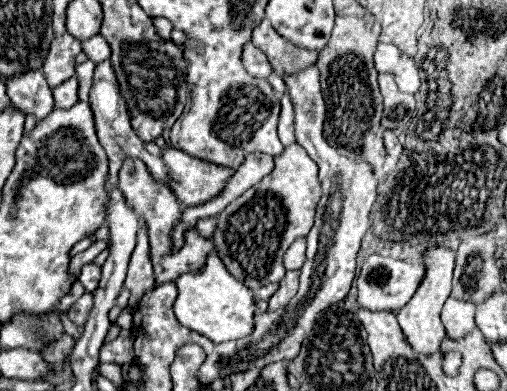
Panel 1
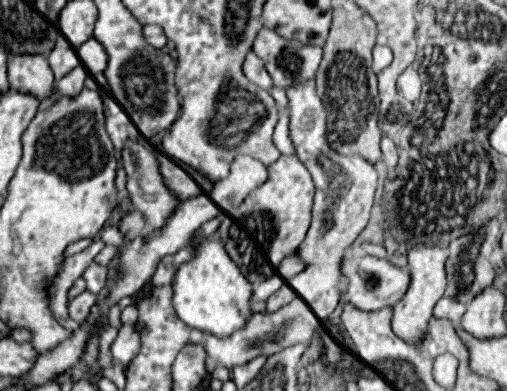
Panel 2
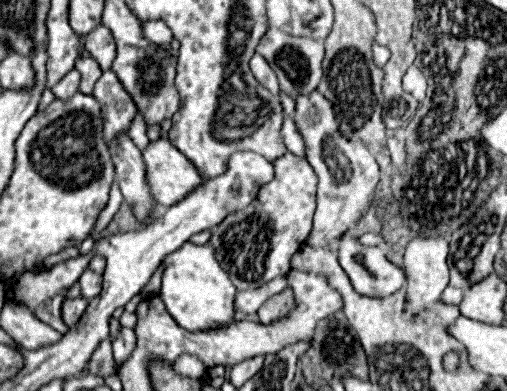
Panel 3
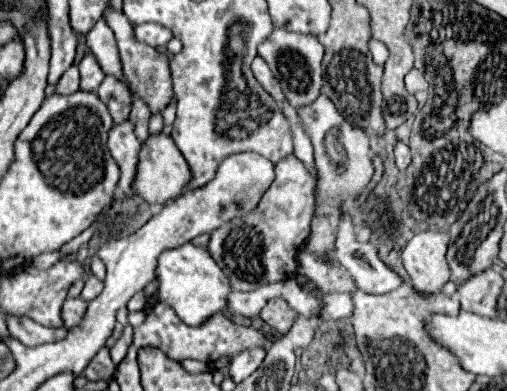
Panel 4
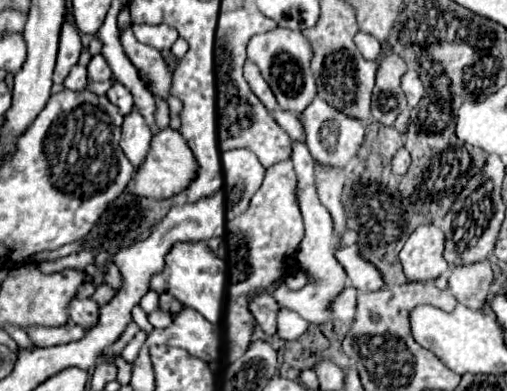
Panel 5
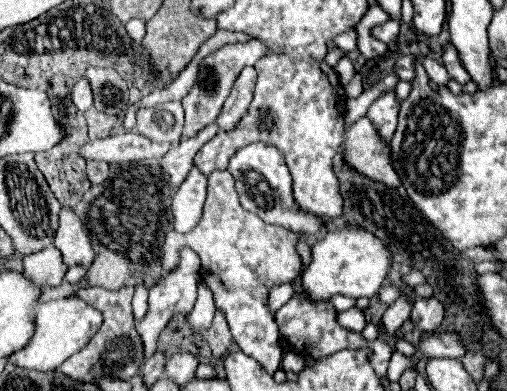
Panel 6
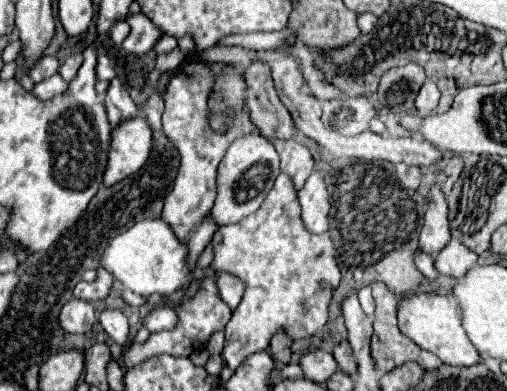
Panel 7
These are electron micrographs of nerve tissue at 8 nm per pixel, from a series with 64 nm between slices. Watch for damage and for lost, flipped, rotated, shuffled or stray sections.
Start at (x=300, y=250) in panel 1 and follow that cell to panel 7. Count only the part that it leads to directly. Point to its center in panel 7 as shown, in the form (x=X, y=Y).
(x=390, y=348)

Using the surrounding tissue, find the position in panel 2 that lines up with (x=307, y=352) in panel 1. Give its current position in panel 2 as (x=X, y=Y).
(x=313, y=345)

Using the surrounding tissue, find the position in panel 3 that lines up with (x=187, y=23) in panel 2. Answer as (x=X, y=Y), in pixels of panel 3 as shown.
(x=192, y=18)

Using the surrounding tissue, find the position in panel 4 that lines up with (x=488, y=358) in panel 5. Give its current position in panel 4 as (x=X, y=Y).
(x=494, y=359)

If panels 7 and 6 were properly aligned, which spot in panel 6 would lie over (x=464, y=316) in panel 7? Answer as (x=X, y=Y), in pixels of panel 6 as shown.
(x=42, y=316)

